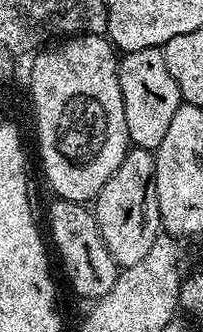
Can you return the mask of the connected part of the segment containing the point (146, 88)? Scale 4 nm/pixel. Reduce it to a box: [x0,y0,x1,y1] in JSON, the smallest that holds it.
[119,47,184,148]

